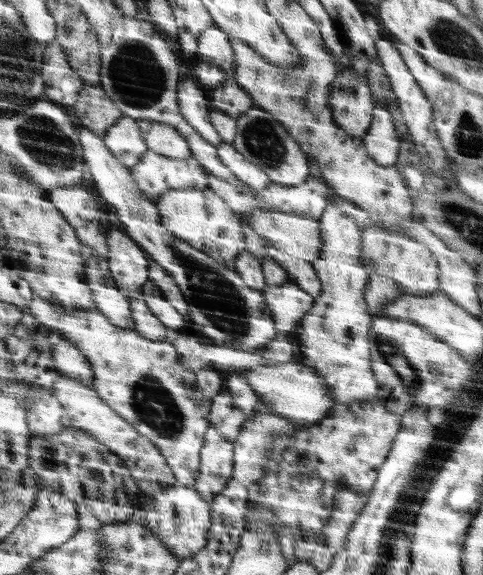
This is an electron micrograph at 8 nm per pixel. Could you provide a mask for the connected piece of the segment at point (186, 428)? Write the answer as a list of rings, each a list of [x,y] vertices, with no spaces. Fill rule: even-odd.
[[[40,295],[34,299],[32,313],[38,317],[38,321],[62,331],[67,340],[72,341],[78,349],[81,349],[91,367],[94,367],[96,393],[102,393],[102,397],[106,397],[106,403],[114,405],[114,409],[122,413],[122,417],[126,417],[126,421],[130,421],[130,425],[134,425],[134,429],[138,429],[142,437],[154,441],[158,450],[166,453],[166,461],[174,465],[174,473],[178,473],[180,483],[194,485],[196,469],[200,467],[198,455],[200,455],[200,449],[204,445],[204,435],[210,425],[208,413],[210,413],[212,399],[198,391],[196,375],[182,365],[182,357],[179,356],[178,349],[174,348],[170,339],[154,341],[142,337],[135,329],[122,329],[121,326],[110,322],[109,318],[97,308],[63,311],[61,307],[57,305],[54,307],[50,301],[46,301]]]

